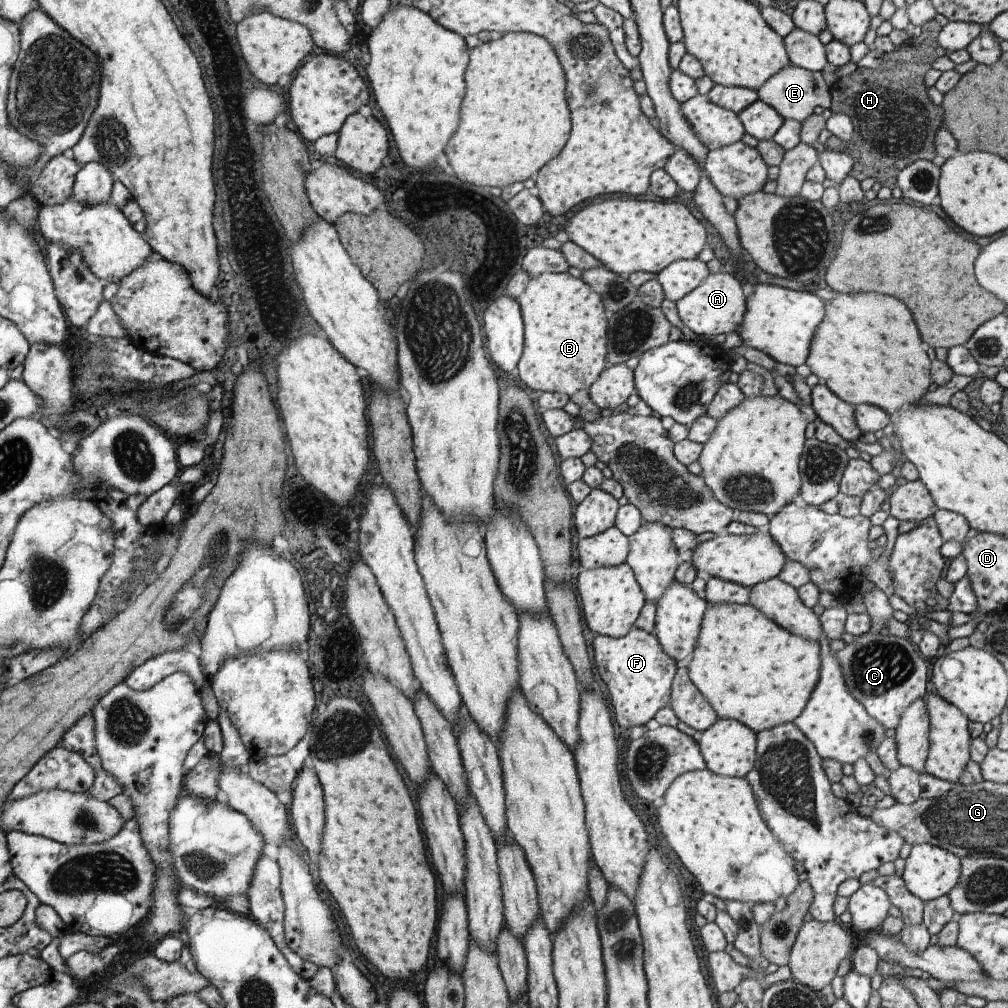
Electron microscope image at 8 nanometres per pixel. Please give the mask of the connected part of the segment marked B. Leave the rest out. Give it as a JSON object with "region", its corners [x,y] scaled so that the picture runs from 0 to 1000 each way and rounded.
{"region":[[[541,270],[531,274],[524,281],[524,284],[520,287],[520,290],[513,296],[515,303],[517,304],[517,311],[519,313],[519,320],[521,323],[521,336],[519,341],[519,348],[514,358],[514,367],[518,379],[522,383],[528,385],[528,387],[538,387],[547,390],[560,390],[563,392],[568,392],[575,387],[583,387],[587,380],[595,373],[595,370],[602,364],[601,363],[601,350],[602,350],[602,325],[604,311],[600,307],[596,294],[586,285],[582,280],[579,280],[577,276],[570,276],[565,271],[545,271]]]}

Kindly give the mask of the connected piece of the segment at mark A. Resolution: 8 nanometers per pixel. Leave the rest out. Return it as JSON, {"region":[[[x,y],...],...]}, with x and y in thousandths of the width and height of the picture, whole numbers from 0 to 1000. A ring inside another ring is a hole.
{"region":[[[721,267],[703,272],[693,285],[688,286],[670,301],[677,321],[696,335],[708,335],[711,331],[731,329],[737,318],[740,297],[734,280]]]}

